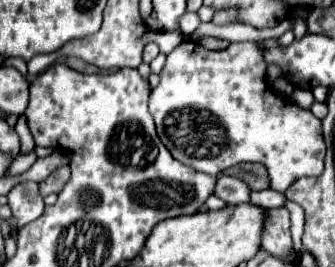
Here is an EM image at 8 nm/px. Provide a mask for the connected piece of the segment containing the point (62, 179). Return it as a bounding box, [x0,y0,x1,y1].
[40,167,70,197]

